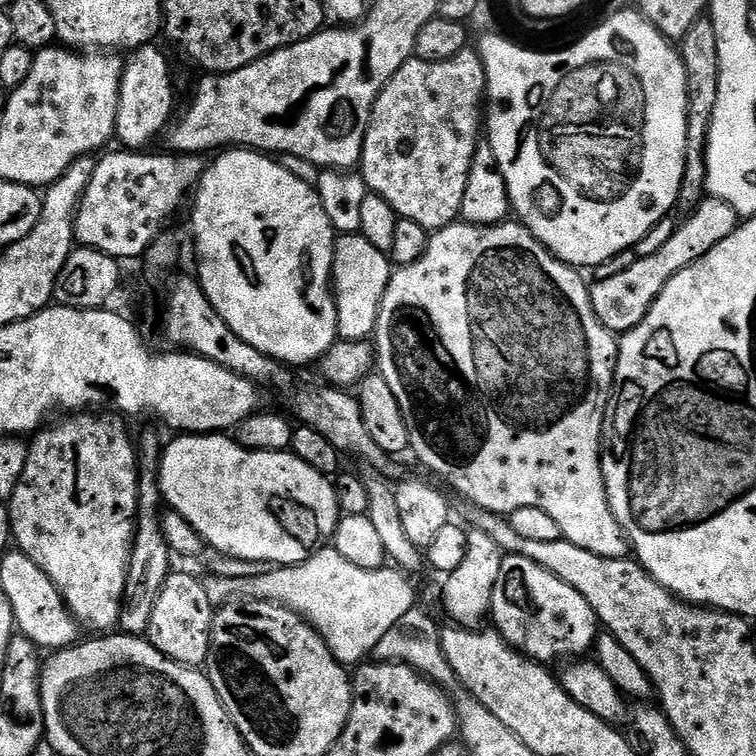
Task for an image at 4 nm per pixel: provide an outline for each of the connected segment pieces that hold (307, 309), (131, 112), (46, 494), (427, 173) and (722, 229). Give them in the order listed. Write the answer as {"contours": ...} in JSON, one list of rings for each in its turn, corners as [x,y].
{"contours":[[[[237,147],[235,150],[221,151],[216,158],[217,160],[213,164],[211,161],[205,167],[204,174],[198,181],[198,187],[194,192],[196,205],[192,208],[192,232],[196,235],[197,273],[195,272],[195,275],[198,277],[200,288],[214,306],[216,313],[226,322],[226,326],[230,326],[230,330],[234,330],[234,334],[238,334],[238,338],[250,342],[250,346],[254,346],[262,354],[266,354],[274,360],[279,360],[282,364],[297,366],[296,364],[313,363],[312,365],[315,365],[338,340],[336,333],[338,314],[330,283],[334,246],[338,232],[326,214],[326,206],[320,200],[320,193],[313,185],[302,182],[302,178],[294,178],[294,174],[290,174],[290,170],[282,170],[279,159],[259,150]]],[[[156,46],[137,48],[129,56],[132,57],[127,57],[120,79],[115,139],[121,140],[125,149],[144,150],[155,136],[157,139],[163,133],[173,119],[172,103],[176,96],[172,93],[172,68]]],[[[68,414],[60,418],[64,420],[58,421],[57,424],[49,423],[47,426],[40,428],[31,437],[28,444],[28,457],[24,463],[20,481],[16,483],[16,489],[12,491],[11,497],[6,504],[10,536],[14,541],[15,547],[19,551],[25,552],[48,575],[50,582],[54,582],[54,586],[60,591],[60,597],[63,598],[64,605],[70,609],[73,616],[80,621],[85,629],[93,628],[96,631],[93,633],[96,634],[111,633],[120,623],[126,574],[128,573],[128,563],[132,553],[132,537],[136,534],[135,519],[138,515],[138,486],[140,485],[137,445],[114,421],[107,420],[104,416],[107,415]]],[[[465,50],[446,62],[411,59],[398,74],[386,82],[380,97],[372,101],[372,113],[364,135],[364,149],[358,165],[369,193],[386,198],[397,217],[437,232],[460,220],[462,197],[466,194],[466,178],[474,162],[477,144],[482,140],[482,109],[486,104],[488,79],[479,51]]],[[[715,198],[704,199],[683,219],[675,225],[673,234],[654,254],[649,257],[637,256],[630,270],[622,270],[622,274],[614,274],[614,278],[597,280],[591,285],[592,309],[602,326],[606,326],[614,334],[623,334],[638,326],[642,318],[646,318],[658,294],[662,294],[666,282],[670,282],[674,274],[686,270],[686,266],[698,262],[698,258],[702,258],[707,252],[714,250],[714,246],[718,246],[722,238],[730,238],[730,234],[734,234],[738,226],[738,213],[726,202]]]]}

